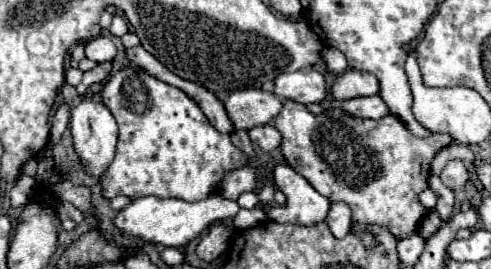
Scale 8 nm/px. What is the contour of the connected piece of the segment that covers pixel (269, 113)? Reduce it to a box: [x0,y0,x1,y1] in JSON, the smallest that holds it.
[225,88,283,130]

